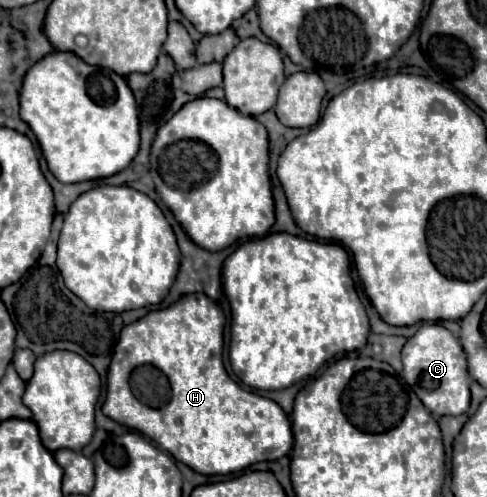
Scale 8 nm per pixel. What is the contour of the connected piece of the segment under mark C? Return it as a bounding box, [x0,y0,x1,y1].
[403,324,469,416]

